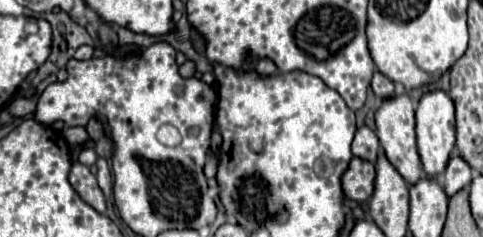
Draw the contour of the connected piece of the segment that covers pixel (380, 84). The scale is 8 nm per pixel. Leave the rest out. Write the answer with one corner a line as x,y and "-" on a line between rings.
376,72
374,78
372,78
372,90
374,90
374,94
376,94
378,98
382,98
382,100
388,100
388,98
394,98
394,96
396,96
394,84
392,84
384,74
380,74
380,72

